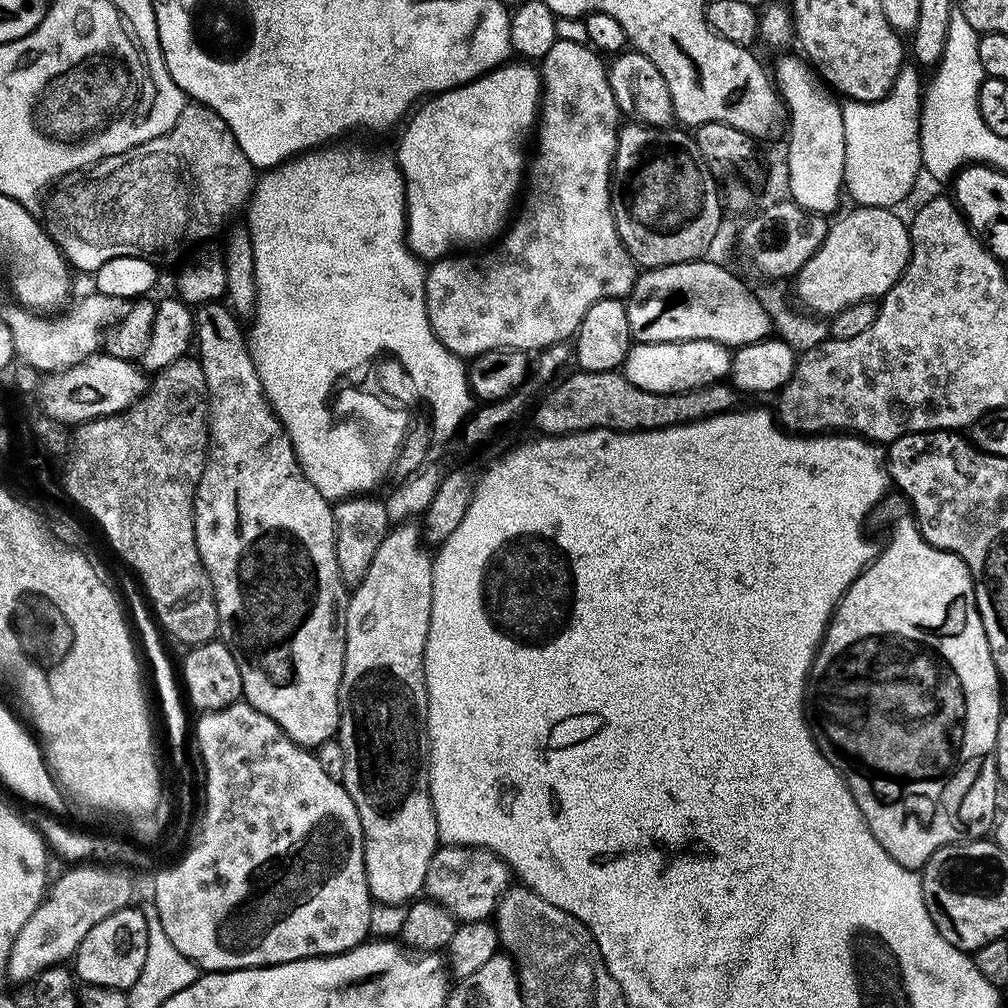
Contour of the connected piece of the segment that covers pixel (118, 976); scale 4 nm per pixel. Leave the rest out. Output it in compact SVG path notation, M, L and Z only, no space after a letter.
M125 906L114 914L102 918L82 938L74 957L74 972L84 984L97 984L103 988L130 990L146 966L148 927L143 911L138 907Z

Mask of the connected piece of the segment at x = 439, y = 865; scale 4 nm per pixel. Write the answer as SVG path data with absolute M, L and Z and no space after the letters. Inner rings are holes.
M462 844L437 847L426 870L424 892L427 899L439 904L445 912L460 922L488 920L493 915L496 903L510 887L510 869L490 850L465 848Z

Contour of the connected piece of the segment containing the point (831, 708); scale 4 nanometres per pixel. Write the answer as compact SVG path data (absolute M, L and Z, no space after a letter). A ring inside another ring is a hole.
M911 511L900 512L892 520L892 533L888 536L888 545L880 552L880 557L873 559L860 577L846 590L842 601L843 611L853 612L856 616L833 615L824 632L824 638L816 649L816 659L806 681L806 715L808 726L812 730L817 746L822 754L843 776L862 818L874 834L874 838L903 868L919 870L938 850L947 844L957 844L960 840L979 840L984 832L993 827L998 816L996 808L996 788L998 781L994 770L994 734L998 734L998 722L1002 715L1000 709L1000 675L996 672L996 663L982 626L982 618L976 605L976 591L970 570L962 558L953 552L936 548L920 533L915 515Z

